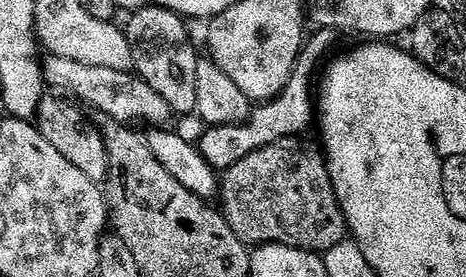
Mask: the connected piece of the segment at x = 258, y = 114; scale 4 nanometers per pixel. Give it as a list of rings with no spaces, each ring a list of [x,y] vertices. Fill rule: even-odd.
[[[316,30],[305,39],[300,57],[296,59],[290,80],[286,82],[279,94],[270,101],[260,102],[253,107],[247,120],[241,124],[227,124],[217,128],[205,127],[198,145],[202,158],[210,162],[210,166],[218,174],[223,174],[236,162],[241,162],[248,154],[258,151],[262,147],[270,146],[288,137],[303,137],[303,132],[314,124],[314,80],[312,75],[329,59],[332,47],[338,40],[337,33],[331,30]],[[324,60],[324,61],[323,61]],[[321,63],[321,64],[320,64]],[[320,64],[320,65],[319,65]]]

